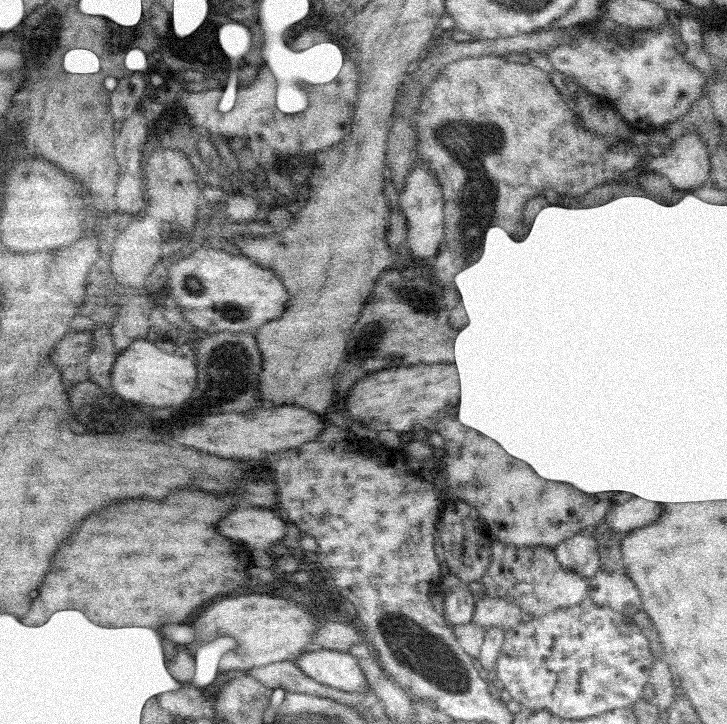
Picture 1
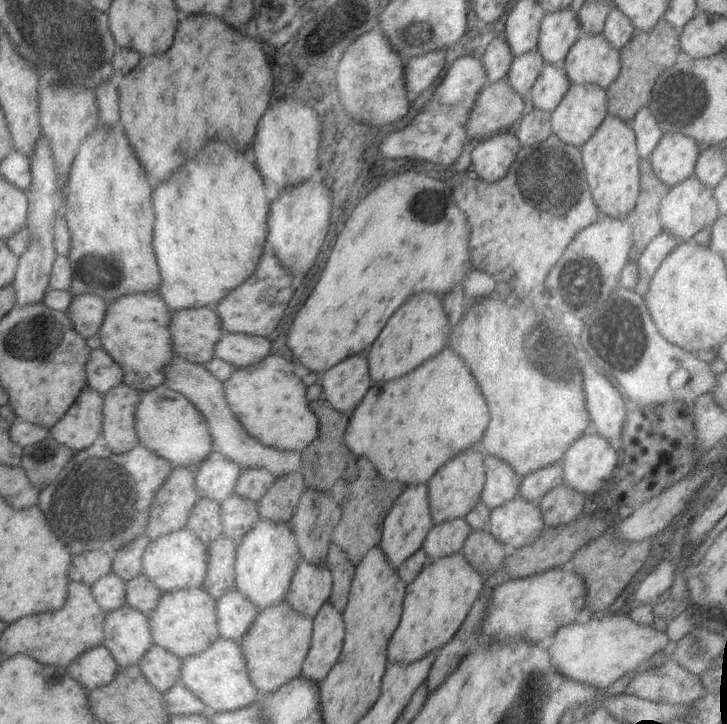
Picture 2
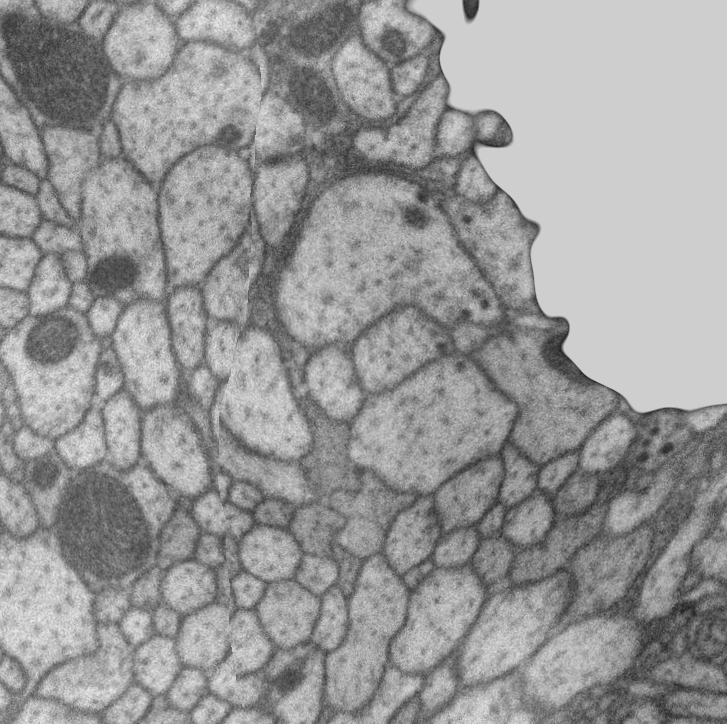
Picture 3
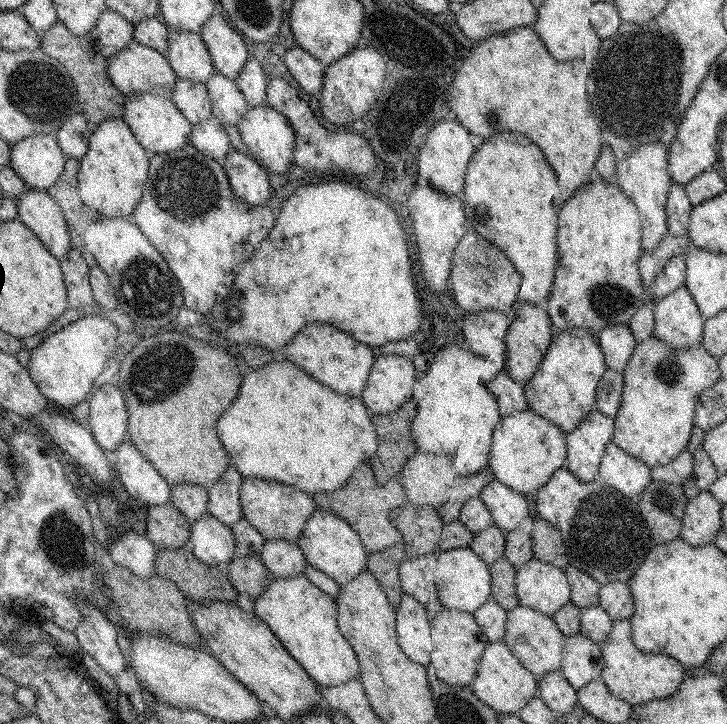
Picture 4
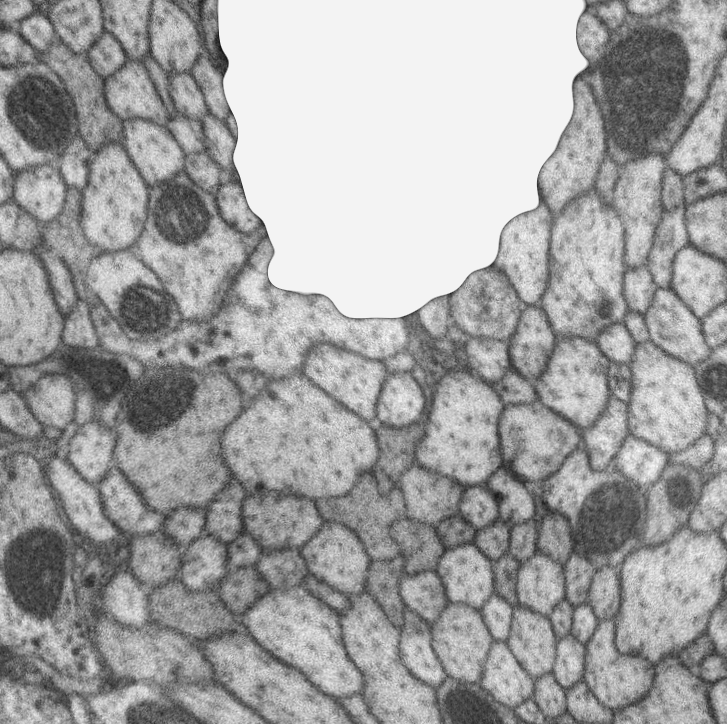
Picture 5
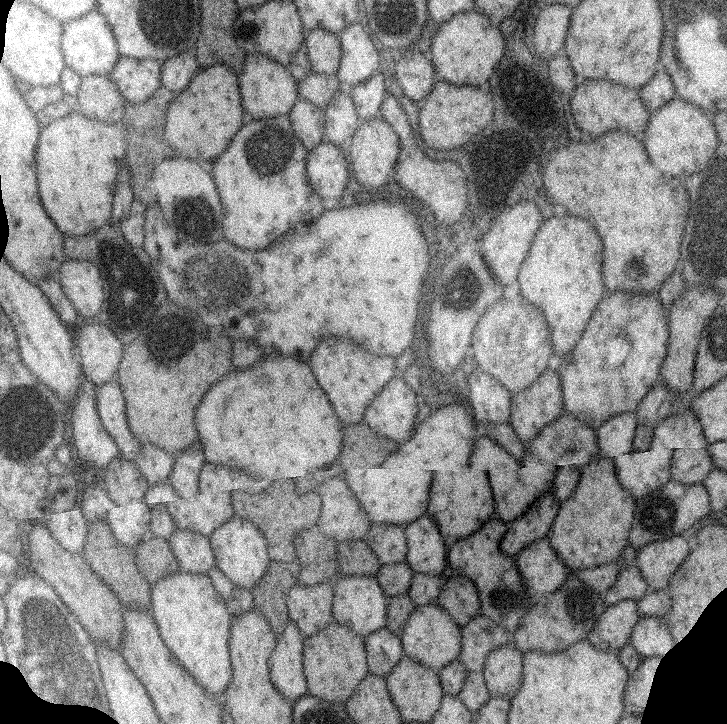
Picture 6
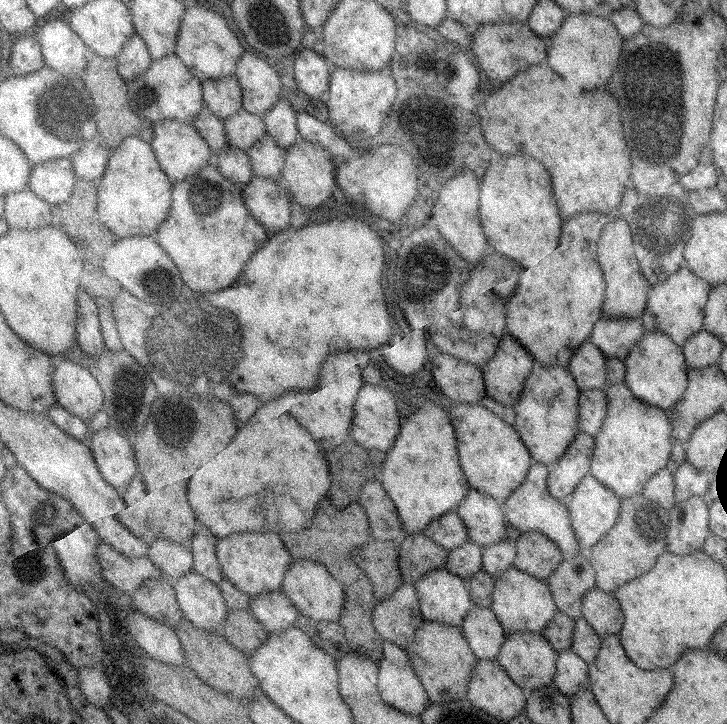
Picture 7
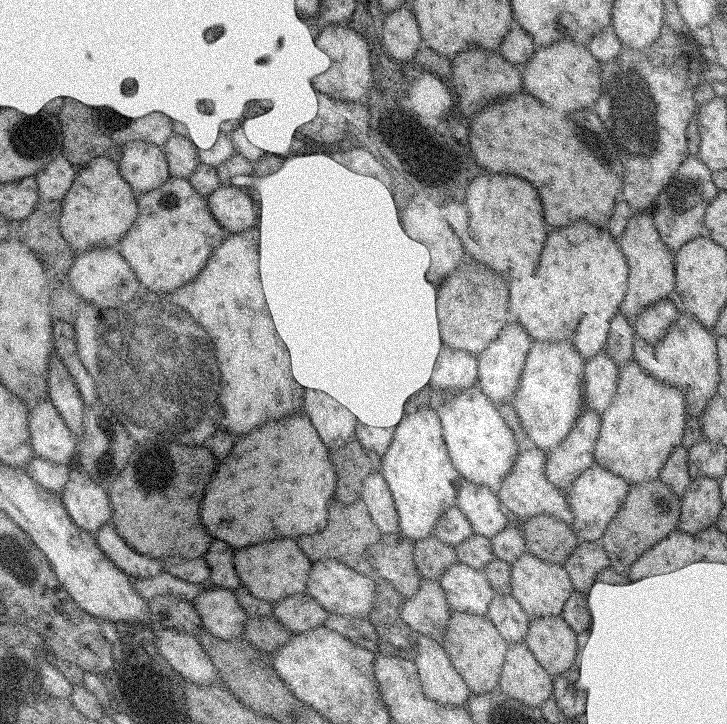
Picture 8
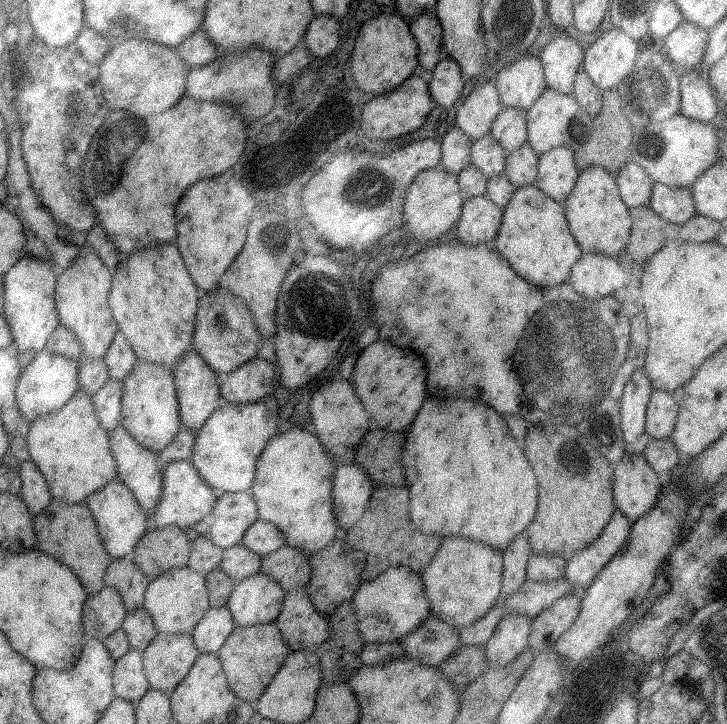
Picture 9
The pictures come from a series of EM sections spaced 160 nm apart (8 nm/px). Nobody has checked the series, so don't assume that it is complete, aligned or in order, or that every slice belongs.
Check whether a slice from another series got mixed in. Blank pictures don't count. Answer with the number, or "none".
1

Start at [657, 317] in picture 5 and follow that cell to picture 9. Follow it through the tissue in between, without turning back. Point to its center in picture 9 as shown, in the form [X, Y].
[47, 382]

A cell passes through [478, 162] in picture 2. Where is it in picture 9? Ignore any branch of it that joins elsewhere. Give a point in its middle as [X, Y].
[480, 217]

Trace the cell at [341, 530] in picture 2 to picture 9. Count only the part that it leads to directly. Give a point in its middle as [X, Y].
[385, 531]

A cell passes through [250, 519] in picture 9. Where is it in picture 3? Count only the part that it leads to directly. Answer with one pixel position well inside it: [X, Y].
[212, 514]

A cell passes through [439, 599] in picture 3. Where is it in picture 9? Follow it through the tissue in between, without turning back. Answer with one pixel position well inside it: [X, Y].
[403, 703]

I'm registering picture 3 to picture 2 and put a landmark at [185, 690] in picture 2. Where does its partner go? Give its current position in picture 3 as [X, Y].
[219, 691]

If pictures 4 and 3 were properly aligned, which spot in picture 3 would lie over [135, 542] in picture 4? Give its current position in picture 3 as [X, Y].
[604, 527]

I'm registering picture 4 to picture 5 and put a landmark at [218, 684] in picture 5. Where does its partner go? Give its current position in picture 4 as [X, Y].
[239, 676]

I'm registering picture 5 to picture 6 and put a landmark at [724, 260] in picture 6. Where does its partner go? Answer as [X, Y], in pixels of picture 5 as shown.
[649, 149]

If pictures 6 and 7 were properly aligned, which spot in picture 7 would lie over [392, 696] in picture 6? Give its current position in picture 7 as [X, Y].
[507, 665]

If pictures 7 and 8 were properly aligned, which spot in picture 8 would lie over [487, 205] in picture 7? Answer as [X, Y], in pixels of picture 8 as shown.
[474, 216]

